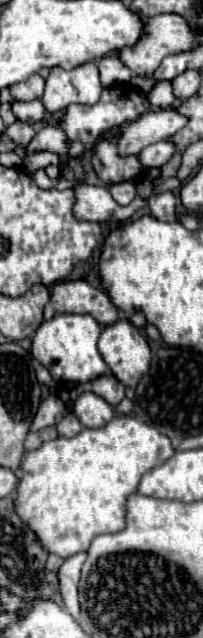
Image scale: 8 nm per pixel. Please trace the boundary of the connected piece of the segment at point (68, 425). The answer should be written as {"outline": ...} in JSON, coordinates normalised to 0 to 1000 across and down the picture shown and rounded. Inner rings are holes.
{"outline":[[[340,646],[291,665],[281,665],[281,677],[291,677],[291,683],[369,683],[369,680],[389,680],[399,677],[399,661],[389,661],[389,655],[360,649],[360,646]]]}

